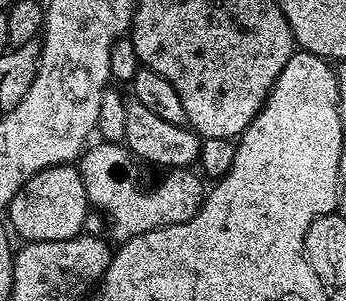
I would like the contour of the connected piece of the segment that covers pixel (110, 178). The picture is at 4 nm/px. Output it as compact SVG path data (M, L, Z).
M111 141L97 144L91 144L83 152L76 168L84 179L84 191L91 206L95 210L103 209L106 212L106 221L110 224L110 233L115 237L115 242L129 241L132 237L176 223L188 223L188 219L192 219L202 210L204 185L202 189L203 178L197 172L189 168L172 169L163 172L163 177L151 189L145 189L138 185L133 171L130 170L132 154L125 144L114 145Z

